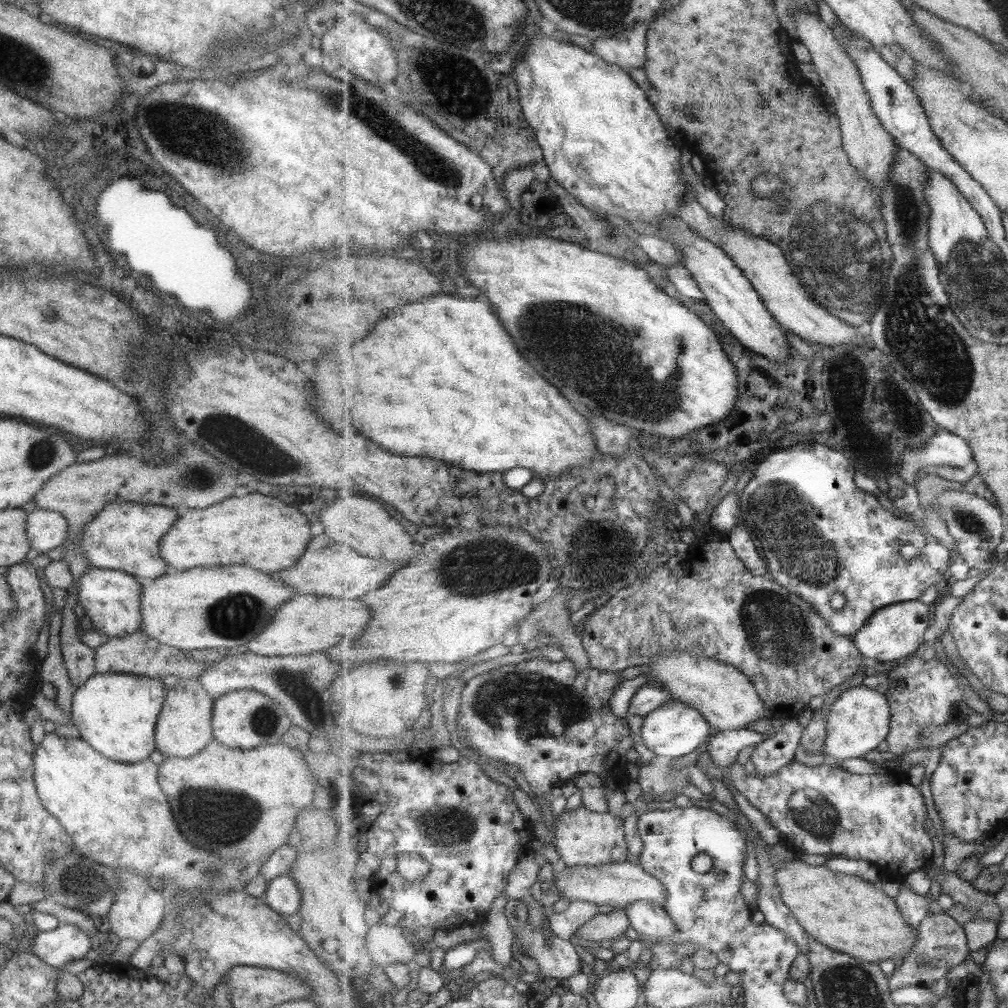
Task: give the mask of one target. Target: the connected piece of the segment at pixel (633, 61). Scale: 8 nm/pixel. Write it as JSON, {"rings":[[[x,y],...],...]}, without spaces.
{"rings":[[[638,23],[636,27],[612,38],[594,40],[598,55],[608,62],[620,65],[629,72],[632,68],[646,68],[649,62],[650,23]]]}

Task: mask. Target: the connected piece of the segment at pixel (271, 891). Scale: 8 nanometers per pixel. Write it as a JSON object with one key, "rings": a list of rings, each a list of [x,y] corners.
{"rings":[[[290,874],[276,876],[268,882],[266,905],[282,916],[299,913],[302,905],[302,891]]]}

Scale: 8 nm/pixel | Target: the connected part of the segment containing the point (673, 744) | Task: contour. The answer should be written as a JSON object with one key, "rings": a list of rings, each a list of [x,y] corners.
{"rings":[[[671,699],[644,718],[641,735],[644,738],[644,744],[656,754],[682,758],[682,756],[700,752],[709,742],[712,729],[710,721],[705,718],[701,710],[678,699]]]}

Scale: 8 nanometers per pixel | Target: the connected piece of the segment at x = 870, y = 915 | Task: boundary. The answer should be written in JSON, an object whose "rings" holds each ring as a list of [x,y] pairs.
{"rings":[[[793,858],[778,868],[778,883],[786,905],[804,929],[817,942],[833,950],[852,954],[870,963],[910,957],[920,941],[915,930],[901,912],[897,899],[882,891],[881,885],[866,878],[830,870],[825,861]]]}

